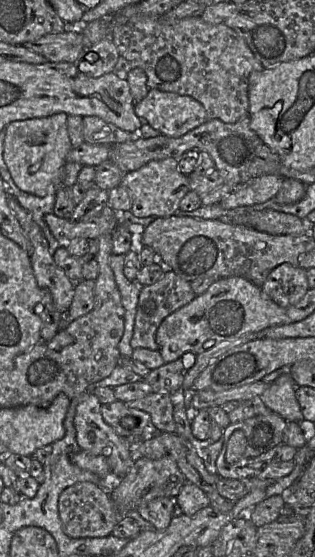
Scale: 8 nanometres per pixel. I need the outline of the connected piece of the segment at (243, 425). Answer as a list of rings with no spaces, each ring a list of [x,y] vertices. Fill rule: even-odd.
[[[269,411],[237,423],[231,423],[223,430],[223,444],[216,460],[217,475],[224,479],[254,478],[263,467],[276,457],[278,448],[284,444],[284,431],[287,421],[278,414]],[[242,430],[245,434],[247,445],[242,456],[235,463],[227,463],[225,460],[226,447],[232,433]]]

